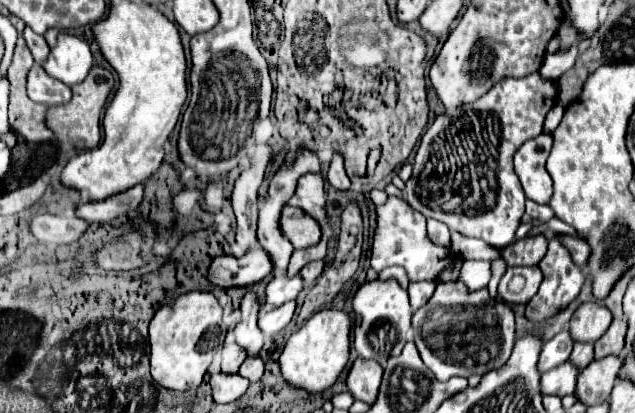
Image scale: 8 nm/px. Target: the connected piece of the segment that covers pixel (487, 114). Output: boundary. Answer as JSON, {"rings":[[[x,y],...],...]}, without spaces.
{"rings":[[[534,72],[524,78],[502,78],[496,82],[480,100],[464,104],[458,114],[440,114],[426,128],[420,148],[414,160],[414,174],[406,182],[404,196],[406,202],[422,212],[426,218],[436,218],[444,222],[450,230],[462,232],[464,236],[480,238],[496,248],[504,248],[514,240],[514,234],[522,222],[524,214],[524,190],[512,168],[514,152],[530,138],[542,132],[544,118],[558,100],[558,86],[554,80],[544,78]]]}

